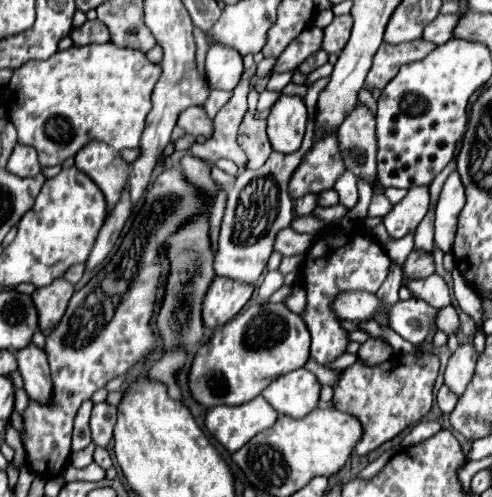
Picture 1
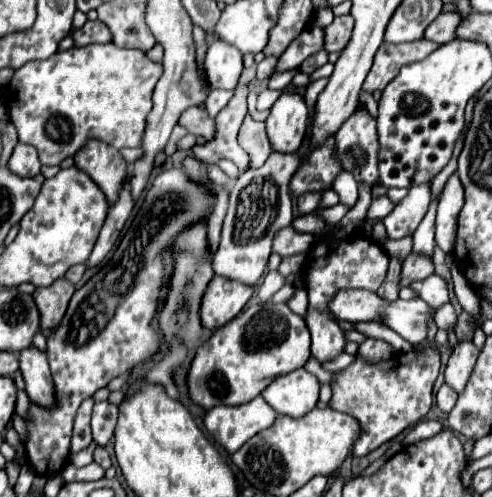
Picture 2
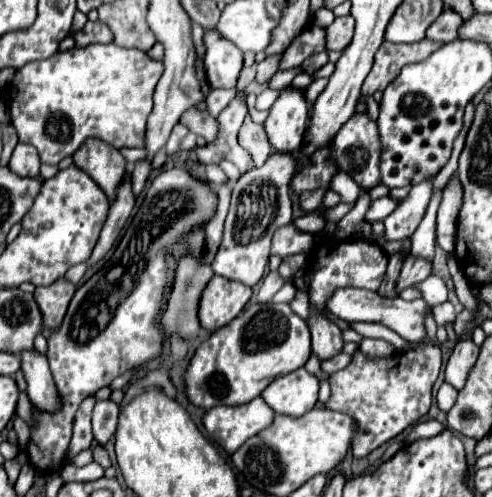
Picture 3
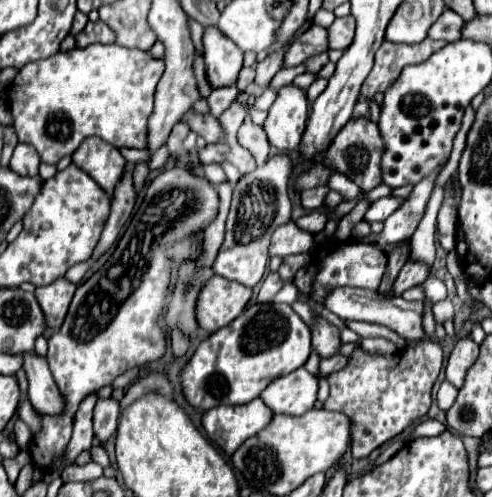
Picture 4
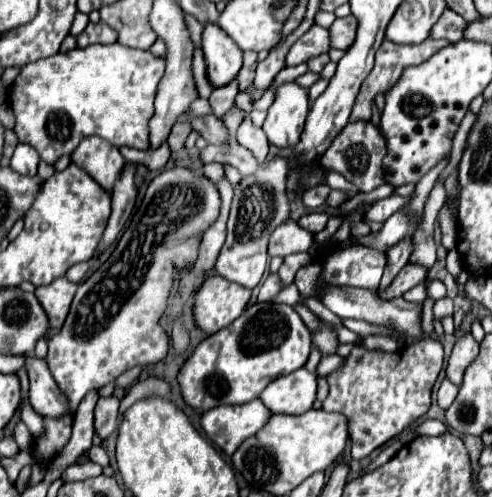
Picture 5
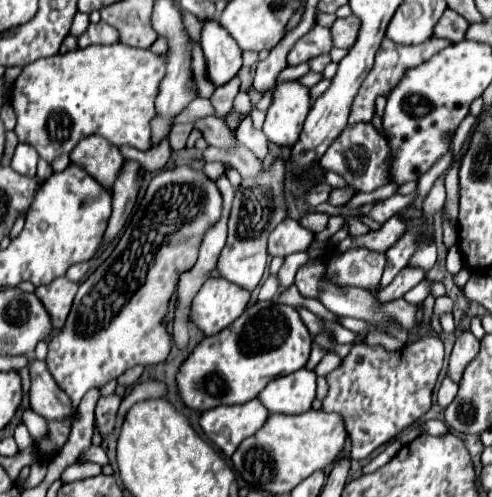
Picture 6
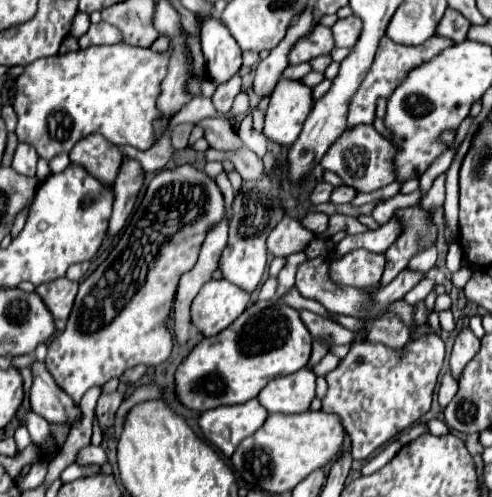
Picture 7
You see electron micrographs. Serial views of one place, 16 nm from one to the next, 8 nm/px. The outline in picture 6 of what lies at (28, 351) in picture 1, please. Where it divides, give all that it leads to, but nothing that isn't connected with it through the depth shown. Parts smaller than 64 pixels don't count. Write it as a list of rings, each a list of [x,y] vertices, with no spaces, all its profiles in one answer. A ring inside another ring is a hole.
[[[30,360],[30,406],[36,414],[50,418],[50,420],[62,420],[66,416],[74,418],[76,410],[70,406],[70,398],[54,384],[52,374],[46,368],[44,360]]]

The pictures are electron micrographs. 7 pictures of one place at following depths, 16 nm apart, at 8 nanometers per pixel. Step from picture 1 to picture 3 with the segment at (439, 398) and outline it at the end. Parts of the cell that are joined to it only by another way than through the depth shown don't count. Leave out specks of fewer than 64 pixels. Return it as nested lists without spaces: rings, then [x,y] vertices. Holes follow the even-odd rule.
[[[444,382],[436,394],[438,408],[440,408],[442,412],[450,412],[450,408],[452,408],[454,402],[456,402],[456,396],[458,396],[458,392],[456,392],[450,384]]]

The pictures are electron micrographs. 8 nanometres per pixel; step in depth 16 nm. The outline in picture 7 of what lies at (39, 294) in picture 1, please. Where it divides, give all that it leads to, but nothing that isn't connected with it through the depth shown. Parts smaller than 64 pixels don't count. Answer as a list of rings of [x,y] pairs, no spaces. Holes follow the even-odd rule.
[[[56,278],[56,280],[52,280],[48,284],[40,284],[36,288],[36,294],[42,298],[46,308],[54,316],[56,334],[64,330],[64,324],[66,324],[68,314],[72,310],[72,302],[74,302],[76,292],[78,292],[78,284],[70,282],[68,278]]]

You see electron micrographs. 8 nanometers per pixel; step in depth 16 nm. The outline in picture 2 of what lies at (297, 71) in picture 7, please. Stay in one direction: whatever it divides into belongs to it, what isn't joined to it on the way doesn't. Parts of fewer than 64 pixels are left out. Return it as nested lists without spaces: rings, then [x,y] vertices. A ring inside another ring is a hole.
[[[290,70],[290,72],[276,72],[270,80],[268,80],[268,88],[270,90],[284,90],[290,82],[292,82],[292,76],[294,76],[294,72]]]

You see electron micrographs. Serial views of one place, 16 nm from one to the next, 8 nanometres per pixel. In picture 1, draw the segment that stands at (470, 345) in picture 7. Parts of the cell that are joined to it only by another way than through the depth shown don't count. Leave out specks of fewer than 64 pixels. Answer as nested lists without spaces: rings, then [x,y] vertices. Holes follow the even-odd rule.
[[[460,346],[448,366],[446,366],[446,372],[444,372],[444,384],[456,394],[456,396],[462,396],[464,390],[468,388],[472,376],[474,376],[474,366],[476,366],[476,350],[474,346]]]

